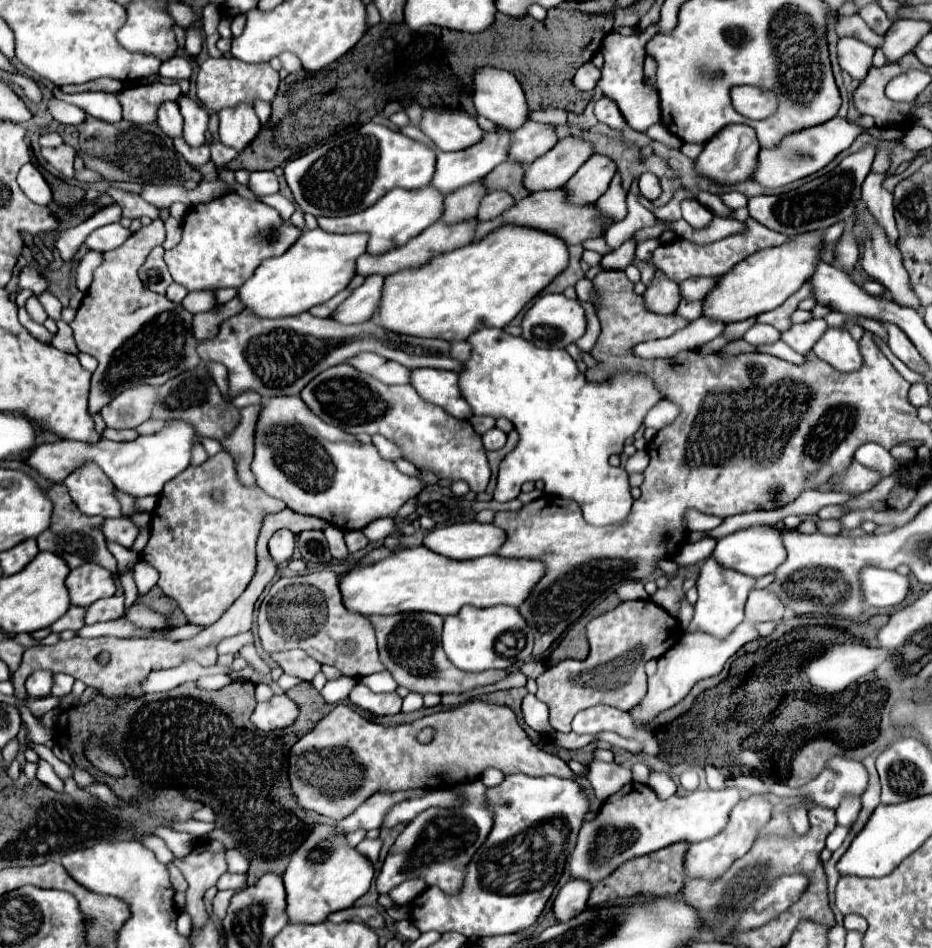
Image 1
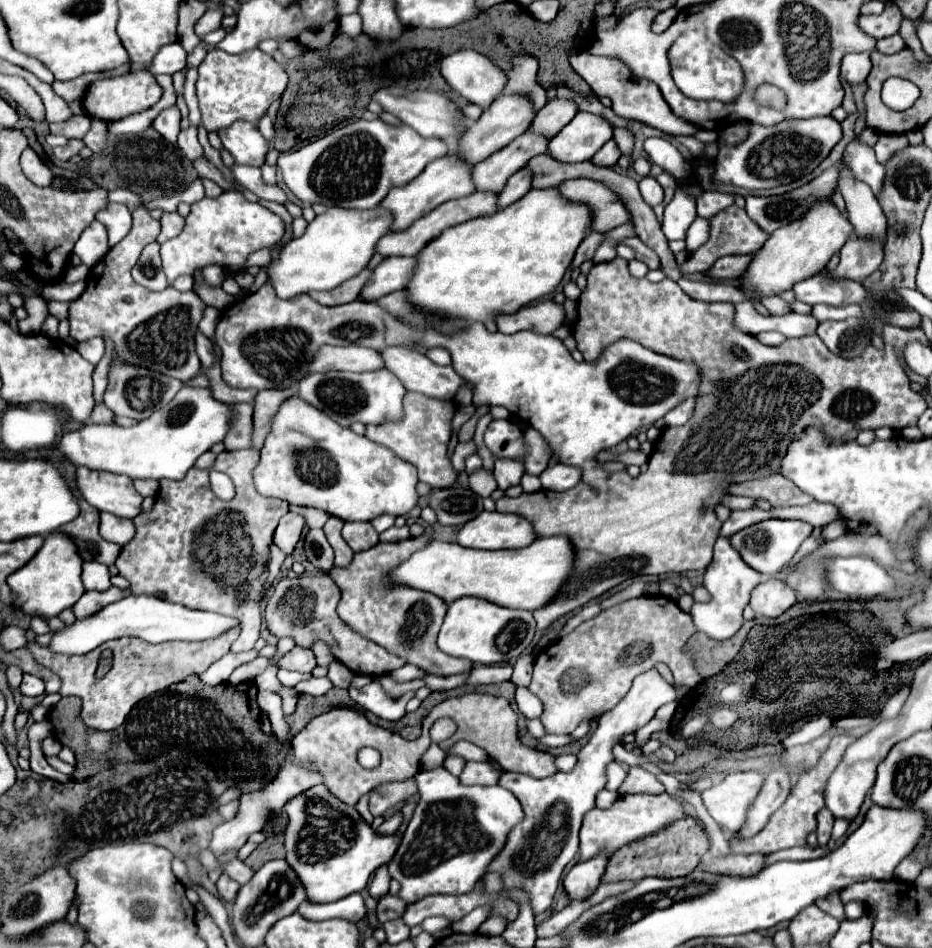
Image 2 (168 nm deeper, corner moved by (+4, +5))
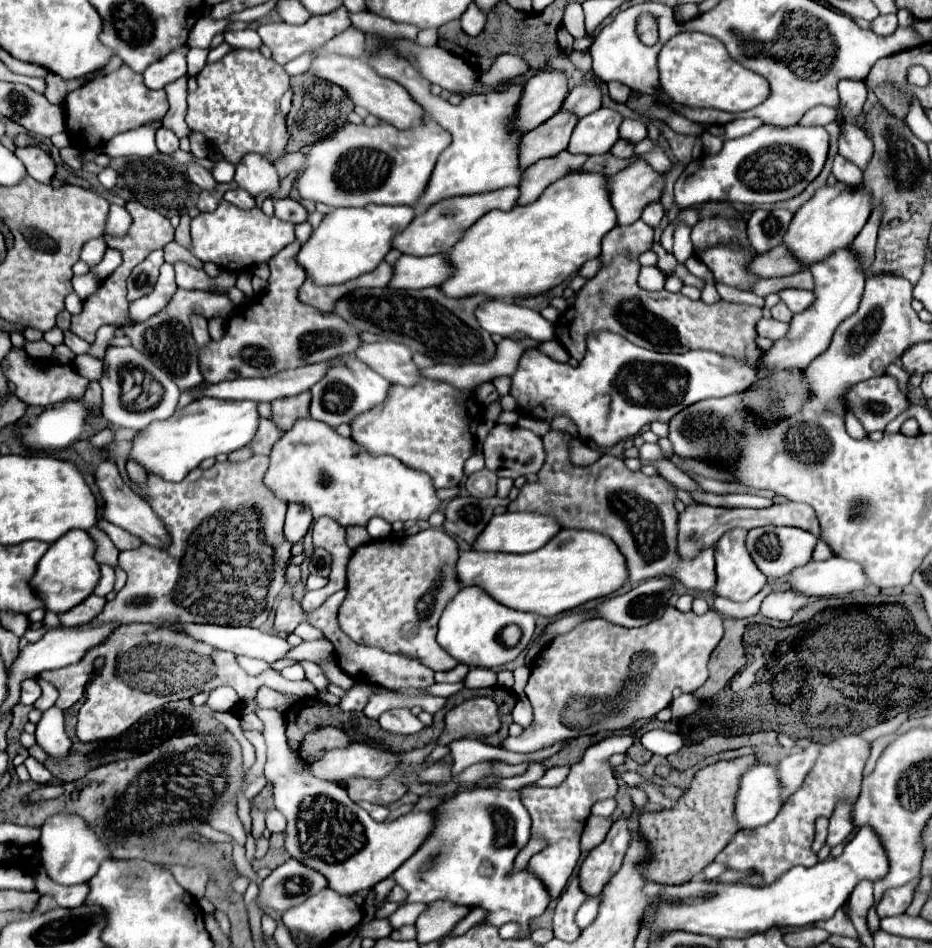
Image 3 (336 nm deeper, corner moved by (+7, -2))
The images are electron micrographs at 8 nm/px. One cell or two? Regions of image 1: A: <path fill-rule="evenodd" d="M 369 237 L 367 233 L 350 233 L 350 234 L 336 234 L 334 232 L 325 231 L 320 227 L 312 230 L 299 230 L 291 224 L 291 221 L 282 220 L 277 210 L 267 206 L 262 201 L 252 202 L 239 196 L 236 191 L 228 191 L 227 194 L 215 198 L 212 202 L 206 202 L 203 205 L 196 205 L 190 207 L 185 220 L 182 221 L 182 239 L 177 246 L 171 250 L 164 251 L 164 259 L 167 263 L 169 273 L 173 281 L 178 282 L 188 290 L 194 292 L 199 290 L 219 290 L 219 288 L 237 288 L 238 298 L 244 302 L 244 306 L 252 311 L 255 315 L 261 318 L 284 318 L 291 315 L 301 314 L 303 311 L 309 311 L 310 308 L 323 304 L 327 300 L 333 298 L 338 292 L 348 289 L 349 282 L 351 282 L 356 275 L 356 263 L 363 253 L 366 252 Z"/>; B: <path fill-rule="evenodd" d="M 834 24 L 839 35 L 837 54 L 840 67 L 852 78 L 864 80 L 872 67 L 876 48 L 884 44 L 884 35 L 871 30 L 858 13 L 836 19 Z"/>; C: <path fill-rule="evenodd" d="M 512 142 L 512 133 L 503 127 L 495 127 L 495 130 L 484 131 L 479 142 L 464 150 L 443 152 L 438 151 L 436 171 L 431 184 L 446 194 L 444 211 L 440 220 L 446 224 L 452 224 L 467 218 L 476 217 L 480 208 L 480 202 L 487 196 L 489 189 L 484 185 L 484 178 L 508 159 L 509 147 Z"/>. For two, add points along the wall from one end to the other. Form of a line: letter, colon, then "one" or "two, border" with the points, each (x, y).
A: two, border (302, 231), (283, 253), (267, 257), (254, 270), (252, 275), (237, 288)
B: two, border (839, 39), (843, 36), (852, 36), (875, 49)
C: two, border (483, 179), (476, 179), (469, 184), (462, 185), (446, 195)

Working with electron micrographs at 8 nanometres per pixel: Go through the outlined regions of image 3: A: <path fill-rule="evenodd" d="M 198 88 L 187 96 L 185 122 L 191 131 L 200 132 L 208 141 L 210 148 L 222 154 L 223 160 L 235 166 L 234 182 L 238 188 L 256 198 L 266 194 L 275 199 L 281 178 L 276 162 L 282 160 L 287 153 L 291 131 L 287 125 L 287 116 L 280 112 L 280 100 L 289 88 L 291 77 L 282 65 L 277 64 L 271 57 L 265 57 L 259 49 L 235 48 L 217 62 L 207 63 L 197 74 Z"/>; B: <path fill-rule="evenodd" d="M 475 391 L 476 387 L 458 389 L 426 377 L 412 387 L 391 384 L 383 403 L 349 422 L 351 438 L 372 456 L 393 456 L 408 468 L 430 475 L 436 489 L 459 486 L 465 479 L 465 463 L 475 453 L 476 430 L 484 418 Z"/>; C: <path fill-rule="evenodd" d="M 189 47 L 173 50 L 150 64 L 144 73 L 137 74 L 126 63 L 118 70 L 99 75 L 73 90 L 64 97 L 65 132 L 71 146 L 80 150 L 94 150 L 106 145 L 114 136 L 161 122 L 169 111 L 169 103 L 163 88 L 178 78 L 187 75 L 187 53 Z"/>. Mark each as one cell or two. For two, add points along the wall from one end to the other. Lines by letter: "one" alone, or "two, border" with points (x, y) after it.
A: two, border (275, 166), (263, 155), (249, 152), (242, 157), (235, 167)
B: one
C: two, border (142, 73), (142, 79), (147, 87), (162, 89)

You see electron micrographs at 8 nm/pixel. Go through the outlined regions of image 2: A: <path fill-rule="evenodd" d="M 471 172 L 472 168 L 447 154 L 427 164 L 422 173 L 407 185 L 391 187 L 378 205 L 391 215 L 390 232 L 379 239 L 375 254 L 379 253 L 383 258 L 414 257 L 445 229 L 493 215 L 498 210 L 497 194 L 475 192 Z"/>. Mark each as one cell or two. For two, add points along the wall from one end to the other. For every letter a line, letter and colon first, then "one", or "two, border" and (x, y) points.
A: two, border (474, 192), (441, 202), (423, 216), (417, 218), (407, 228), (390, 232)

